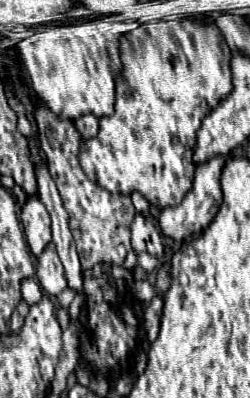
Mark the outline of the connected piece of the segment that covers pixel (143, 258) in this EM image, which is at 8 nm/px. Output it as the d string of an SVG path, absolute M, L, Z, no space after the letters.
M139 253L137 255L137 267L141 267L147 273L151 273L157 267L157 259L153 255L149 255L149 253Z

